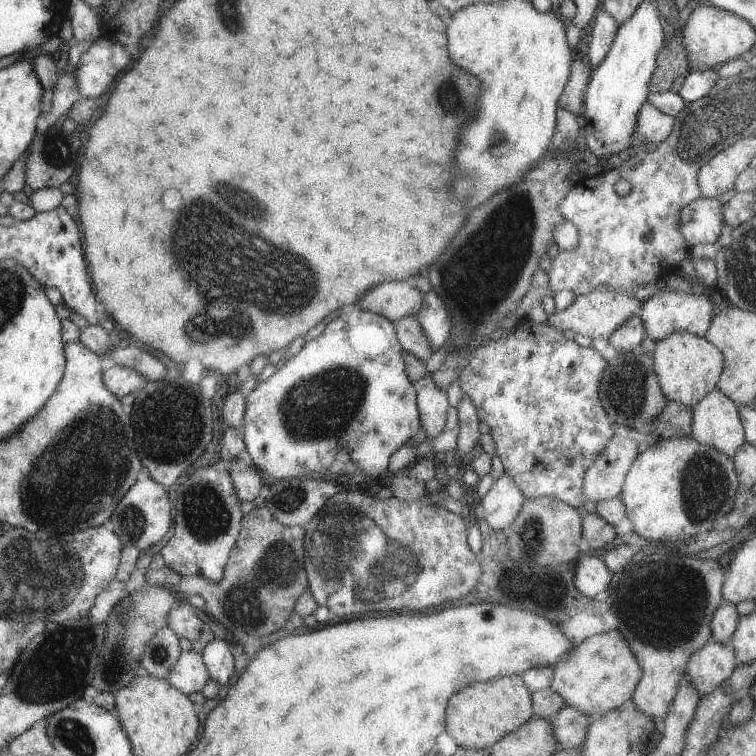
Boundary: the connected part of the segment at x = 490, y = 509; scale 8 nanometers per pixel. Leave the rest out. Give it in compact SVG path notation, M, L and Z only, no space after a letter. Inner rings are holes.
M504 474L494 482L486 496L481 498L485 522L496 531L510 527L526 502L518 486Z

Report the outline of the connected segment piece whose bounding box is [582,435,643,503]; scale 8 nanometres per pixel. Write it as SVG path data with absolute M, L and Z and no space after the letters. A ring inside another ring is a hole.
M614 435L585 473L584 498L598 503L619 497L625 477L642 449L632 438Z

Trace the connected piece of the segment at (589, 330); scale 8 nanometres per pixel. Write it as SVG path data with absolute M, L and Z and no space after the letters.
M606 288L592 290L591 292L578 295L576 300L569 304L564 310L554 311L547 318L547 323L562 332L572 330L576 334L586 334L590 338L609 338L635 313L641 311L643 304L632 295L616 293Z

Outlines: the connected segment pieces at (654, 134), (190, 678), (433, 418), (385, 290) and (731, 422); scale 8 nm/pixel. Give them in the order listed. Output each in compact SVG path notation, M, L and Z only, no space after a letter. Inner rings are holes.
M646 100L636 117L632 146L662 142L672 132L674 121L673 116L663 113Z
M192 649L182 652L166 680L167 684L189 696L194 692L201 692L210 678L201 654Z
M428 372L414 386L421 428L424 428L426 438L436 438L446 426L450 408L446 390L438 388Z
M387 281L376 284L355 306L385 316L392 322L401 318L416 315L423 303L422 295L417 288L412 288L406 281Z
M718 388L710 390L692 409L691 436L732 457L746 442L739 407Z

